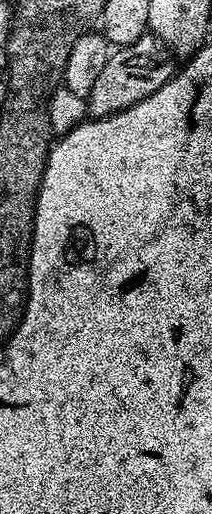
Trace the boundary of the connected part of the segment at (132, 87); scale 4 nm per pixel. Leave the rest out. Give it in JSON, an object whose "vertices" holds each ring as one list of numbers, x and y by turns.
{"vertices":[[145,35,129,45,121,45,109,52,106,67,102,67,90,95,86,98,86,109,92,117,109,117,158,91,172,78,173,54,155,35]]}

